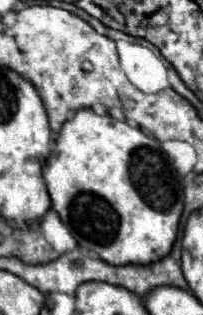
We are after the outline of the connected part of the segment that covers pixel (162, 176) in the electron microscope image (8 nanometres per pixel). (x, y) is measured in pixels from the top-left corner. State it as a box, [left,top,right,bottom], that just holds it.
[43,109,183,265]

